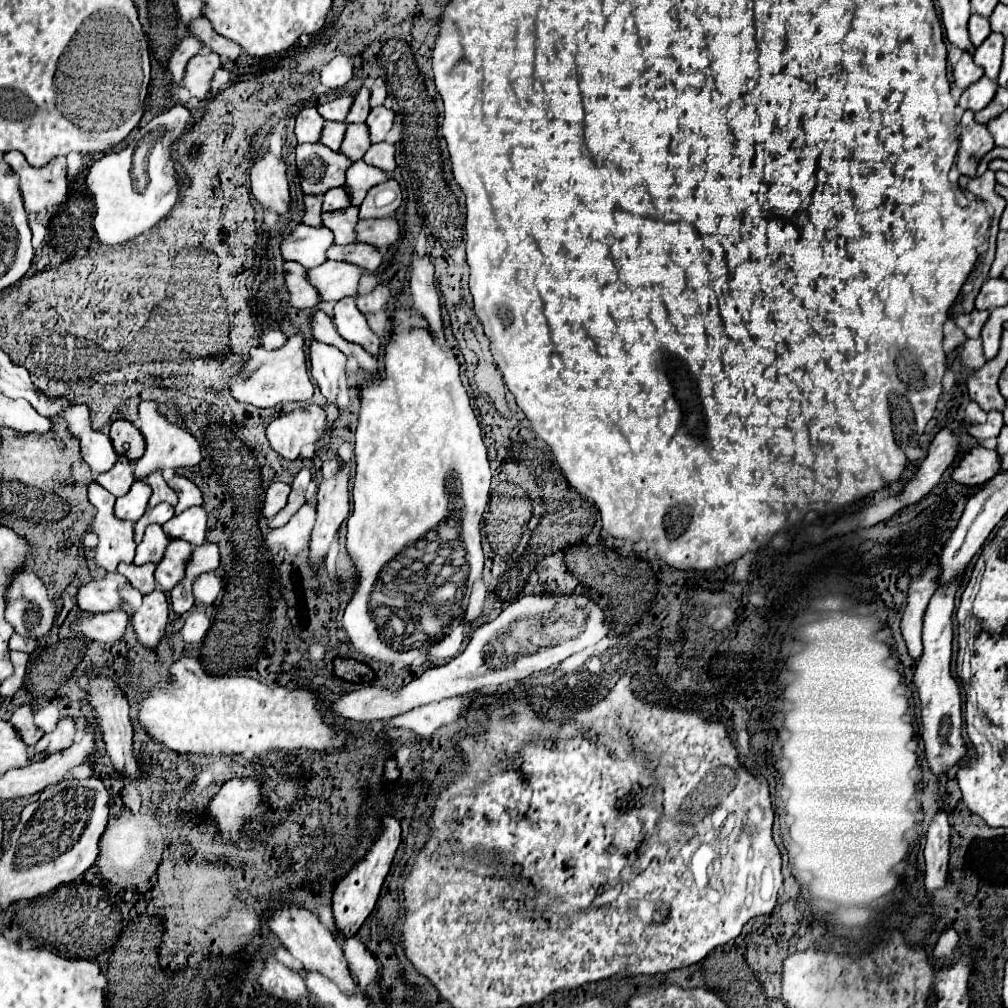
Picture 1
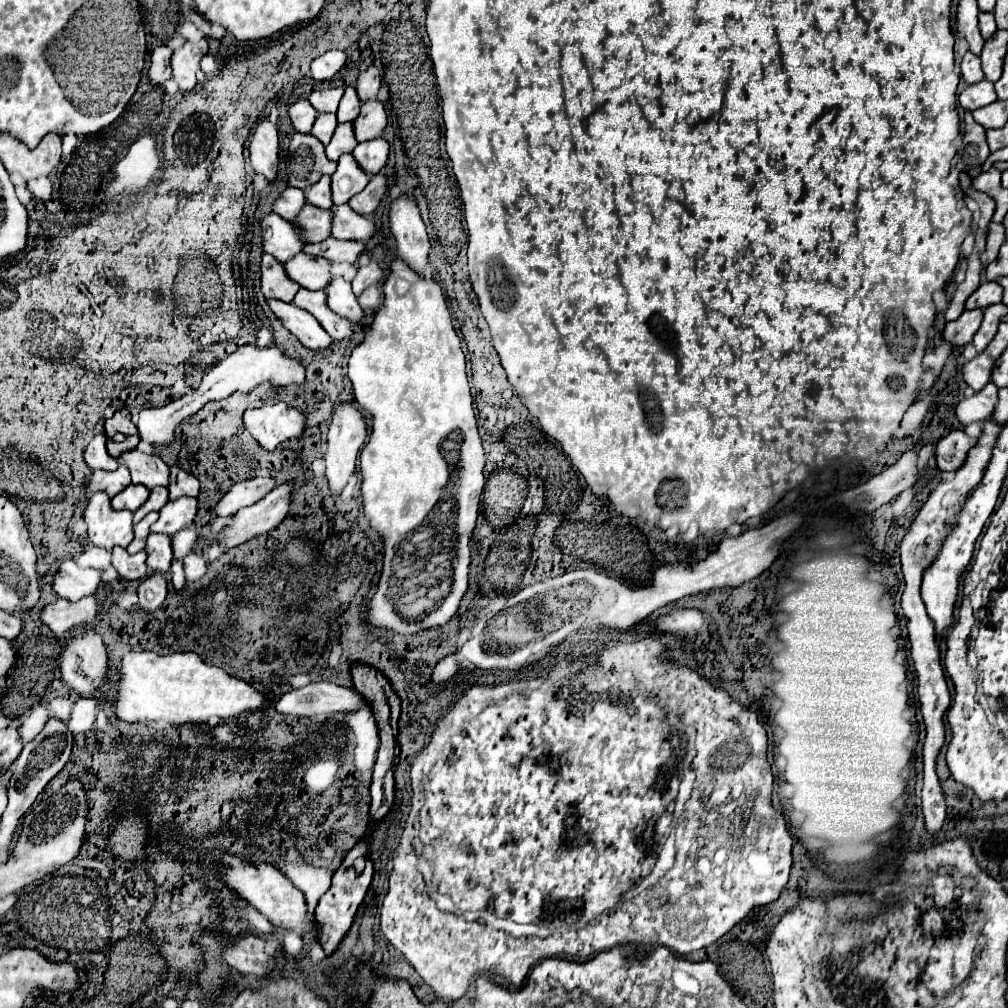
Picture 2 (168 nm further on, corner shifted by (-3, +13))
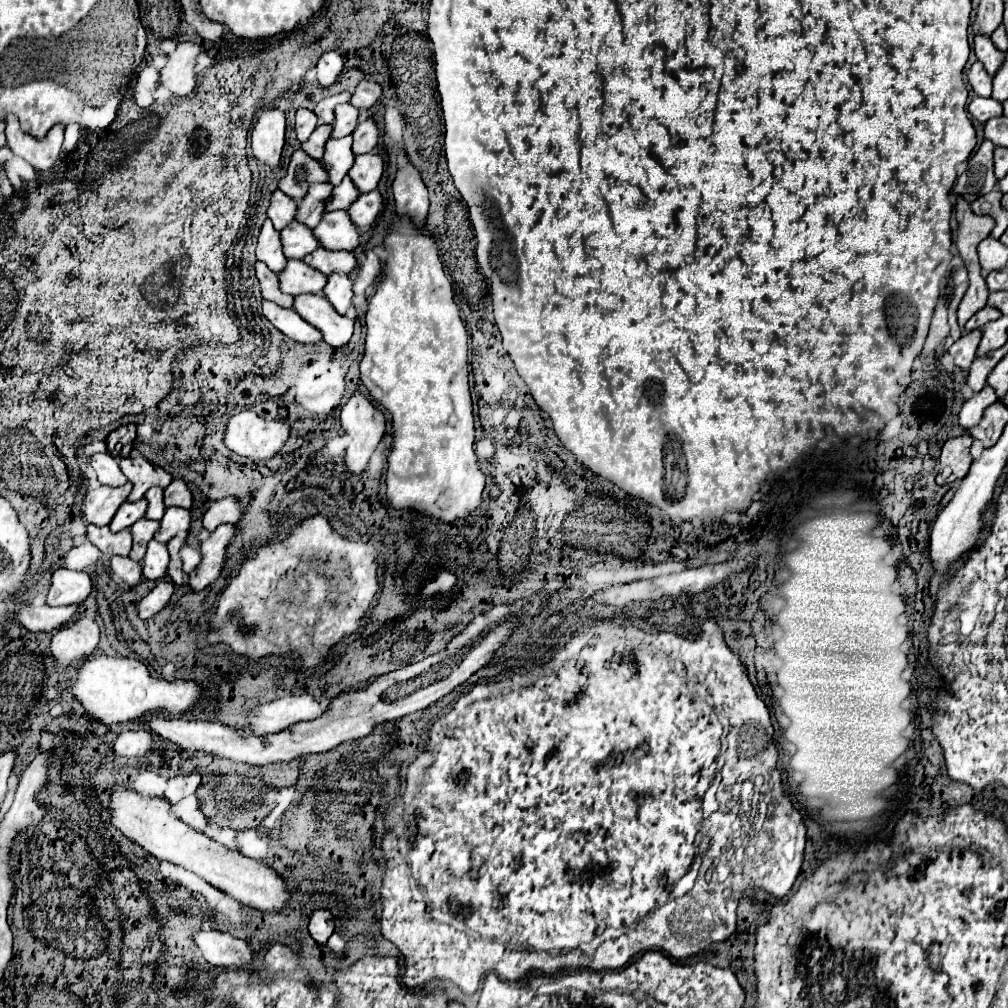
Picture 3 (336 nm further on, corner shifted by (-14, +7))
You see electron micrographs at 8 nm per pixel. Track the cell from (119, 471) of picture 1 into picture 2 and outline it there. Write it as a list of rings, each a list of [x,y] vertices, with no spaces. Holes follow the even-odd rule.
[[[121,464],[115,472],[103,472],[103,470],[97,470],[91,474],[89,482],[87,482],[87,496],[95,494],[95,492],[107,492],[109,498],[113,498],[115,494],[119,494],[123,488],[127,488],[131,484],[131,476],[129,476],[129,470]]]

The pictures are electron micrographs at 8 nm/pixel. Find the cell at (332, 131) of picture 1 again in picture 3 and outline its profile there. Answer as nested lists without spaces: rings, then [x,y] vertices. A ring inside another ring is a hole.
[[[320,124],[320,126],[312,132],[312,136],[302,144],[302,148],[304,148],[310,156],[314,156],[316,160],[320,160],[320,158],[324,156],[324,148],[326,148],[326,142],[328,142],[332,130],[334,130],[332,124]]]

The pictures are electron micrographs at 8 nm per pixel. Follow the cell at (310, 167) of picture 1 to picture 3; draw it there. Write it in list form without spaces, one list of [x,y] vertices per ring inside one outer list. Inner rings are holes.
[[[302,148],[292,154],[288,174],[280,180],[278,188],[294,200],[302,200],[308,194],[308,188],[316,182],[326,182],[328,170],[322,166],[320,160],[314,160]]]

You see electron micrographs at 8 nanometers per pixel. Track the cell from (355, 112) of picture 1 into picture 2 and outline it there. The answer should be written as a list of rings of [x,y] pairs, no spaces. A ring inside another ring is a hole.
[[[345,88],[345,94],[339,102],[339,110],[337,110],[337,122],[353,122],[353,118],[357,118],[361,102],[357,100],[357,92],[353,92],[355,88]]]

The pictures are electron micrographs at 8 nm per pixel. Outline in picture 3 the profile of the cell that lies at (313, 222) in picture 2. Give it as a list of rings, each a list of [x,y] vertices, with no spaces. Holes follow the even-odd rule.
[[[292,220],[292,224],[288,224],[288,228],[280,232],[280,238],[284,244],[284,252],[290,258],[304,258],[306,254],[320,248],[320,242],[314,236],[312,228],[308,228],[306,224],[298,220]]]

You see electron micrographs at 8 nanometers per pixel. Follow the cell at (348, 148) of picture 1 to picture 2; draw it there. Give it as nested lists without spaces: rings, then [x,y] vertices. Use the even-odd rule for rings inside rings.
[[[347,122],[347,124],[339,124],[331,142],[325,146],[325,154],[329,160],[337,162],[337,158],[341,154],[349,154],[353,148],[357,146],[357,140],[353,138],[353,126]]]

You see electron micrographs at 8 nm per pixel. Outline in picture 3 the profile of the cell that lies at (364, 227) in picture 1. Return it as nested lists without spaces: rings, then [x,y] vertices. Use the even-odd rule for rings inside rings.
[[[346,210],[326,212],[314,232],[320,244],[328,250],[354,250],[360,246],[360,230],[350,220]]]

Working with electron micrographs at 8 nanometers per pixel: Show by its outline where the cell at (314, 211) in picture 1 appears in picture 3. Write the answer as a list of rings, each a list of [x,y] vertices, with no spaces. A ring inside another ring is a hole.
[[[276,190],[272,194],[272,202],[270,202],[270,208],[268,208],[268,218],[274,222],[276,230],[284,230],[294,220],[296,208],[298,208],[298,204],[292,198],[288,198],[284,192]]]

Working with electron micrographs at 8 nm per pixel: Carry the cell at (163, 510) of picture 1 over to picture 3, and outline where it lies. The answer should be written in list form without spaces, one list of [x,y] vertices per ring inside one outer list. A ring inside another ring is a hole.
[[[150,488],[150,492],[144,496],[148,500],[148,512],[146,518],[148,520],[160,520],[166,512],[164,506],[164,490],[162,488]]]

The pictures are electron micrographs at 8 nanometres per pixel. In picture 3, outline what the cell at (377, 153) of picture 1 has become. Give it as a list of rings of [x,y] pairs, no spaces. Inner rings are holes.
[[[368,152],[368,154],[356,156],[356,162],[348,170],[348,176],[358,186],[358,190],[364,194],[378,186],[382,172],[384,172],[384,158],[378,152]]]

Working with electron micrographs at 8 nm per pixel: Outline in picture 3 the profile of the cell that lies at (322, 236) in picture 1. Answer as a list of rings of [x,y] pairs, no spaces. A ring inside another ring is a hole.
[[[264,220],[264,226],[258,236],[258,248],[256,258],[264,262],[272,272],[282,272],[288,258],[284,256],[282,244],[280,244],[280,232],[272,226],[272,220]]]

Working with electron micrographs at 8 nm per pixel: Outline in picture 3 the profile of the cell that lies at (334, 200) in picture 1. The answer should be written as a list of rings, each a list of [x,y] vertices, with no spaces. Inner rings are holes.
[[[322,182],[322,184],[312,184],[312,188],[308,190],[308,196],[304,196],[298,202],[298,212],[296,212],[296,220],[308,224],[310,228],[316,228],[322,220],[322,216],[326,214],[326,202],[332,196],[332,184],[330,182]]]

